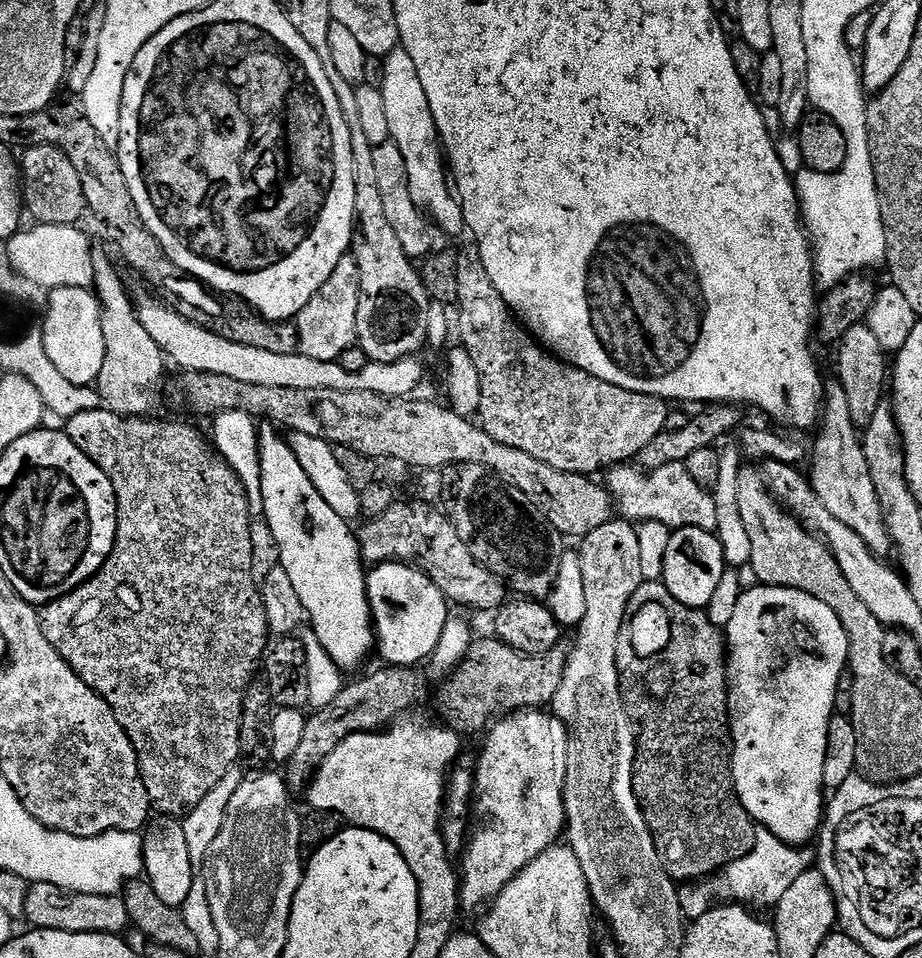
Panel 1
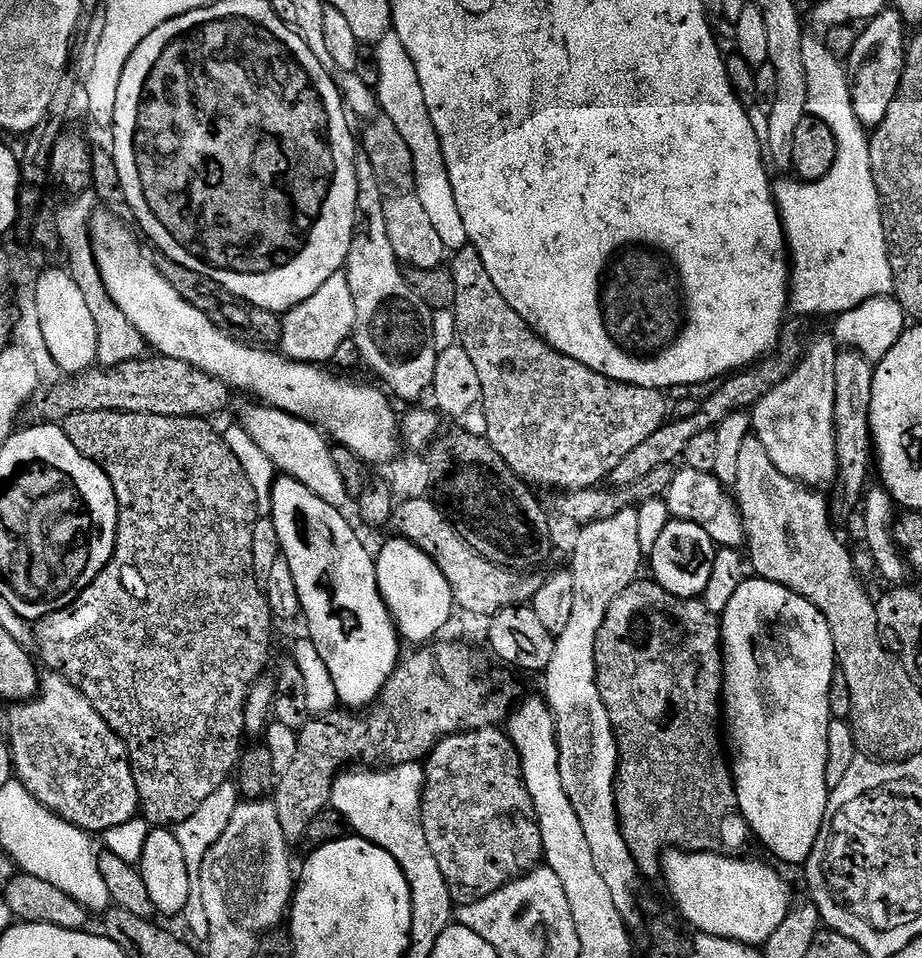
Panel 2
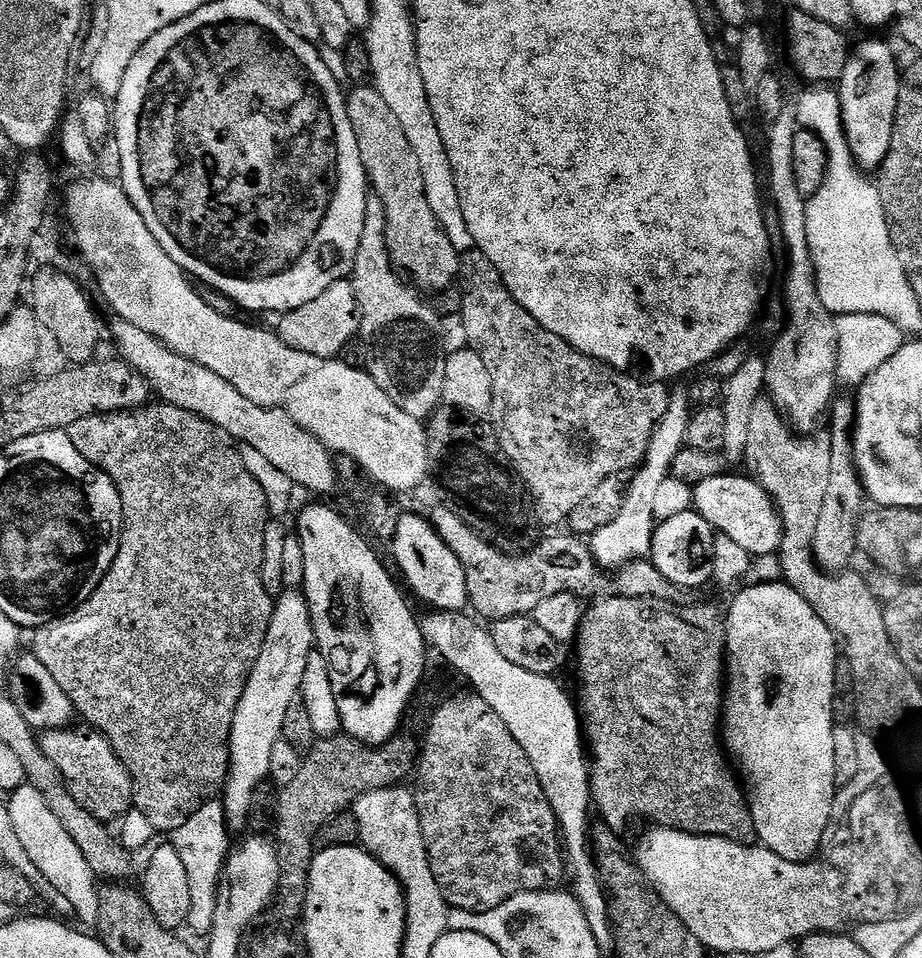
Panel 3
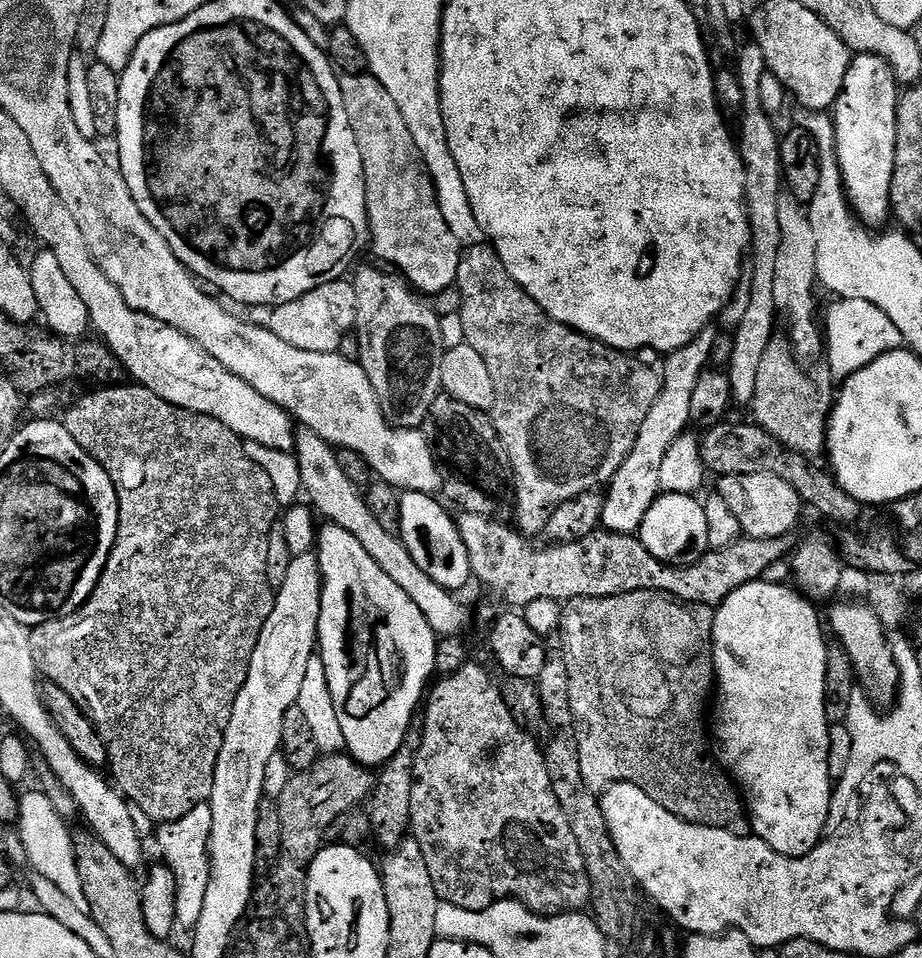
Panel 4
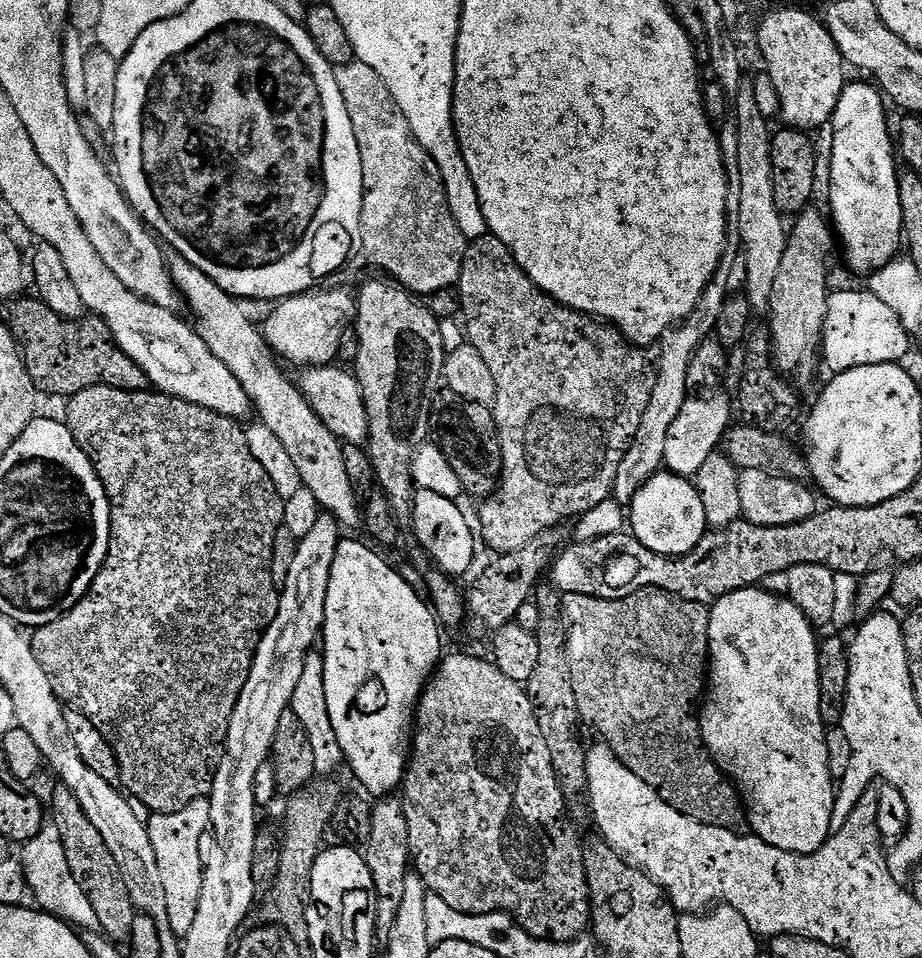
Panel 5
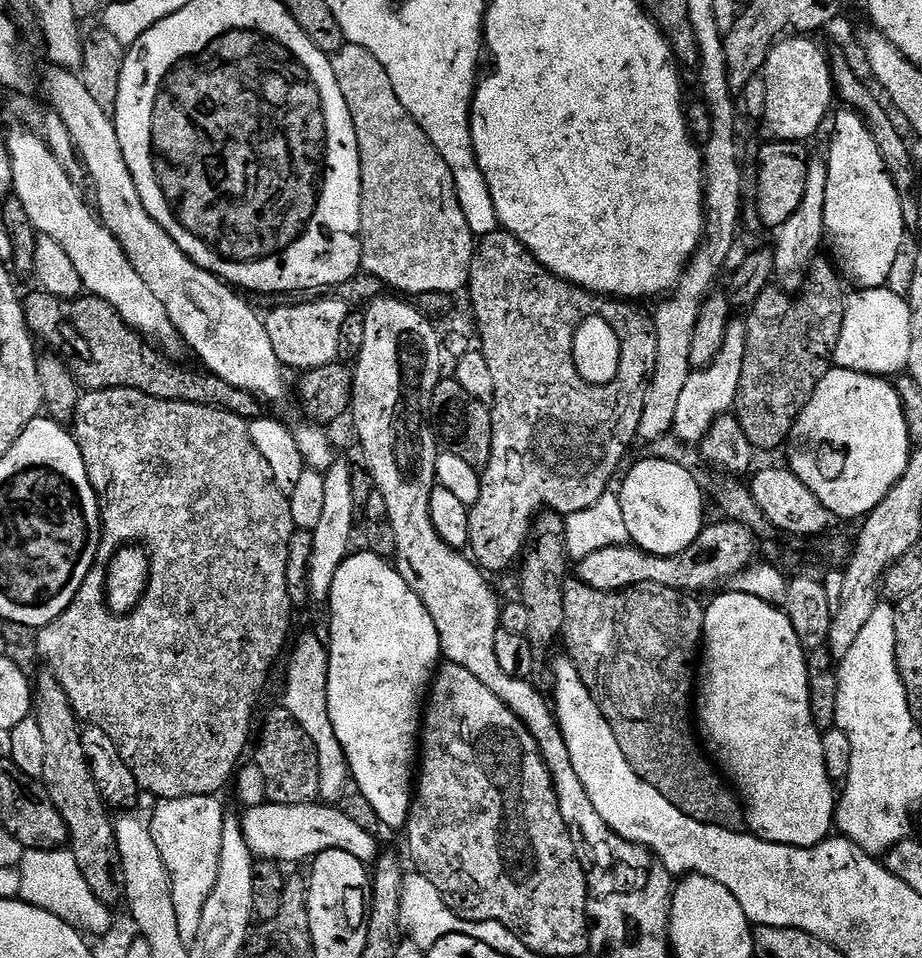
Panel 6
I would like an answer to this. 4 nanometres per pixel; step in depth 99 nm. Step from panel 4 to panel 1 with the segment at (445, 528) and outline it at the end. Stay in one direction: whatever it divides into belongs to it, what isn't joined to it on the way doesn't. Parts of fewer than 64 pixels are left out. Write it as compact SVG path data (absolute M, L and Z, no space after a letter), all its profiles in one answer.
M378 564L367 573L368 605L372 611L374 640L383 663L412 668L431 657L450 618L450 601L424 572L409 564Z

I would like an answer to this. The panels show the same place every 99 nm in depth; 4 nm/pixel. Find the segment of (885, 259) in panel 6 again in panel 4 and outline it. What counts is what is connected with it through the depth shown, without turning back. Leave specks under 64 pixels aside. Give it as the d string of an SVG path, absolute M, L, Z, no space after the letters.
M853 55L852 65L848 68L846 82L834 105L834 123L836 125L836 153L840 163L840 172L844 175L844 190L852 211L863 225L872 230L879 224L890 220L892 203L890 202L890 182L894 174L894 150L896 149L896 101L898 85L890 66L877 56Z

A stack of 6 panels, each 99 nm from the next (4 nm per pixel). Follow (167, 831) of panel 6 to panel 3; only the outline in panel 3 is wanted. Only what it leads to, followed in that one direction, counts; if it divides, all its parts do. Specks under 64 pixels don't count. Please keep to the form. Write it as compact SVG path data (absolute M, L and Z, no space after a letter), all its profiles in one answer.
M216 798L201 804L185 820L183 826L170 836L171 845L181 855L190 884L190 910L186 924L188 928L192 927L201 934L207 934L212 930L218 887L222 880L224 861L230 851L228 836L230 829L225 820L224 808L221 801Z

